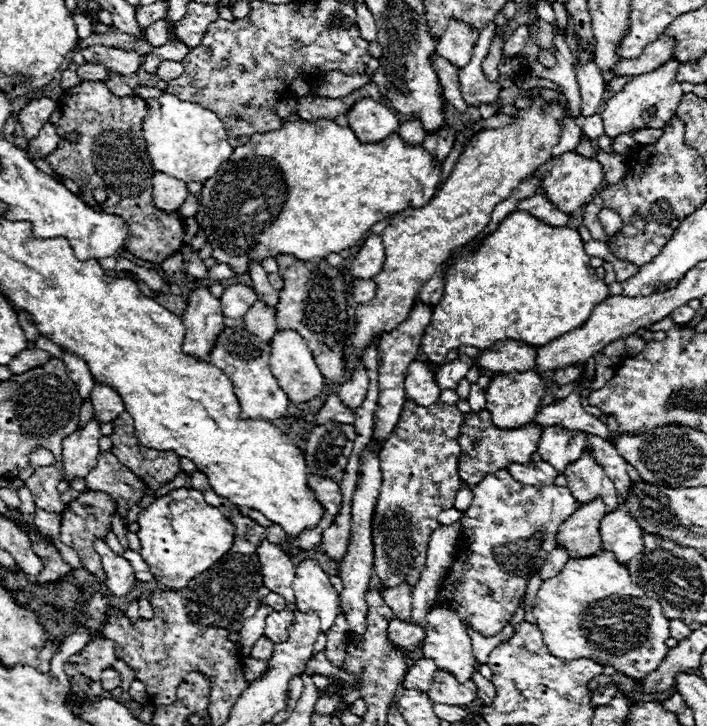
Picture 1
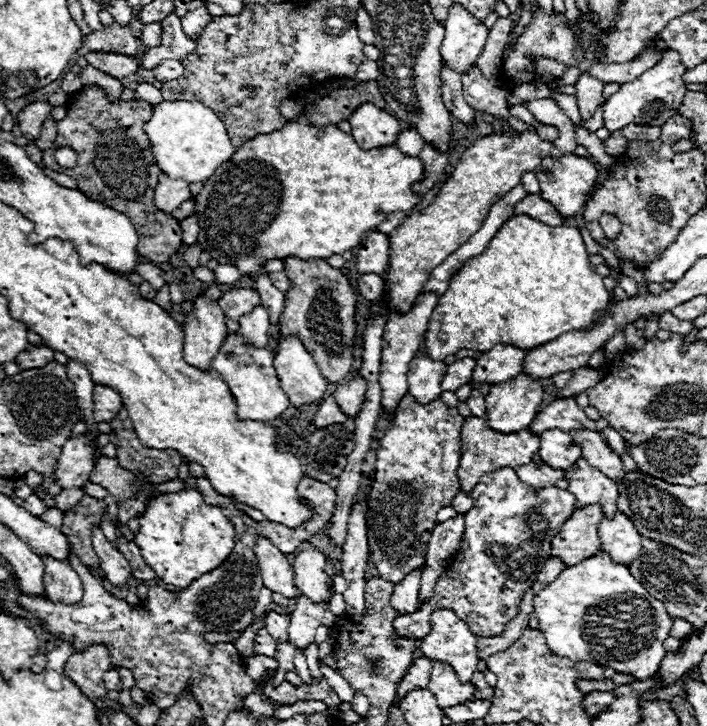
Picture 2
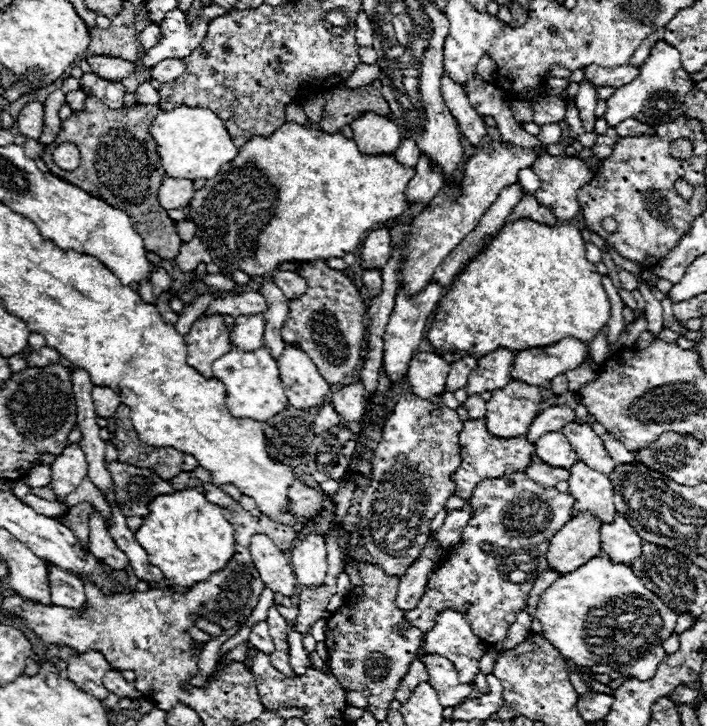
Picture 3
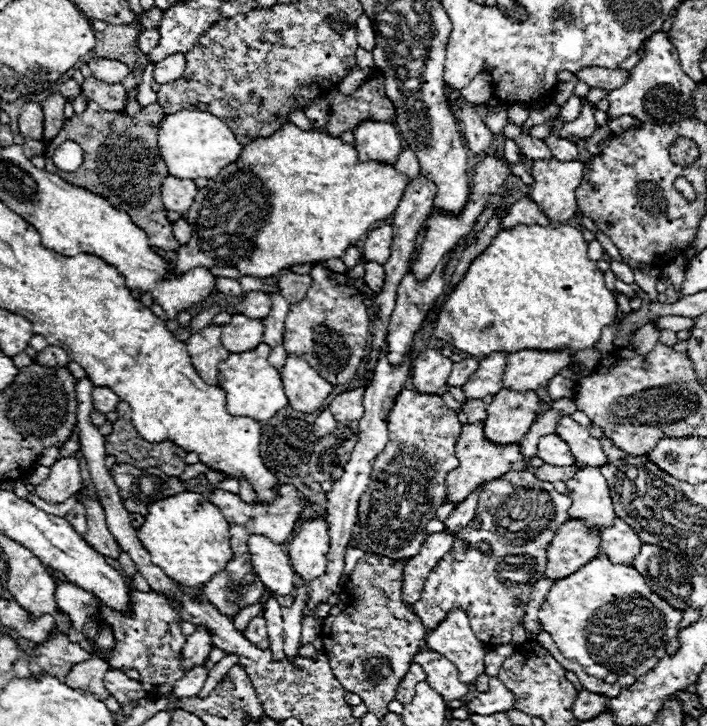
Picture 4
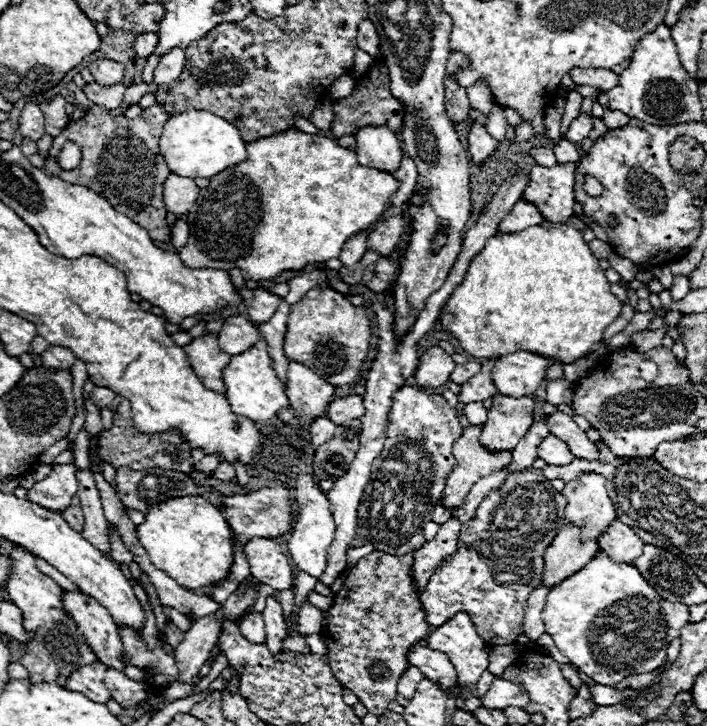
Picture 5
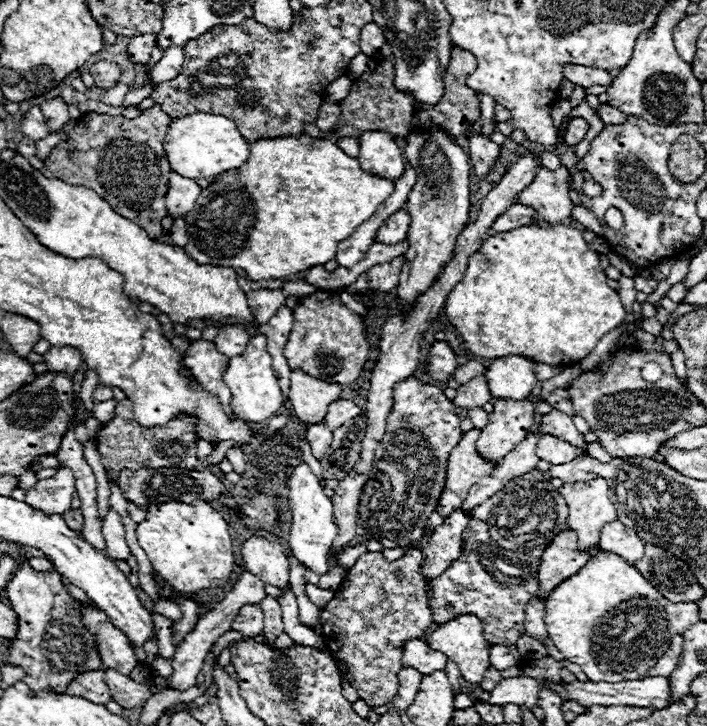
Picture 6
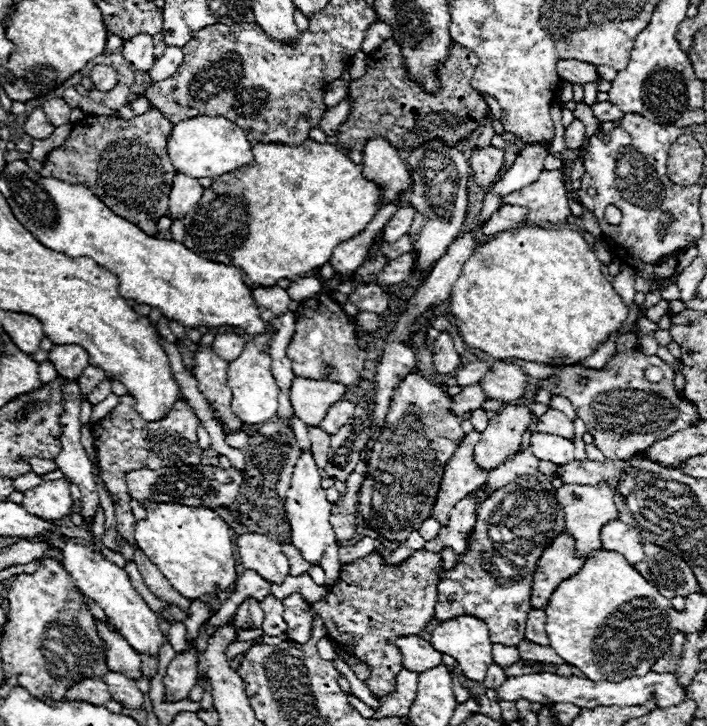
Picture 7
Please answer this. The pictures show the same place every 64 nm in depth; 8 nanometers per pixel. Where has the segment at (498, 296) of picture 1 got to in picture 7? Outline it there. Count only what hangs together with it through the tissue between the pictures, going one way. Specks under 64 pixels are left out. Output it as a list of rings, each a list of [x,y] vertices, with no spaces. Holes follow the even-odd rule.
[[[520,228],[520,230],[508,230],[508,232],[500,232],[494,240],[482,244],[480,248],[474,250],[474,254],[470,256],[470,260],[466,262],[458,282],[452,288],[450,294],[450,314],[456,320],[456,328],[462,336],[462,340],[476,350],[486,352],[488,356],[496,358],[496,360],[504,360],[504,358],[520,358],[526,362],[542,362],[542,364],[550,364],[550,366],[562,366],[562,364],[574,364],[580,362],[588,356],[592,356],[598,346],[602,342],[608,340],[610,334],[618,332],[622,322],[628,318],[628,306],[624,304],[624,300],[616,294],[614,286],[606,280],[606,276],[600,270],[600,262],[596,258],[596,254],[592,252],[592,248],[586,244],[586,240],[576,232],[576,230],[544,230],[544,228]]]

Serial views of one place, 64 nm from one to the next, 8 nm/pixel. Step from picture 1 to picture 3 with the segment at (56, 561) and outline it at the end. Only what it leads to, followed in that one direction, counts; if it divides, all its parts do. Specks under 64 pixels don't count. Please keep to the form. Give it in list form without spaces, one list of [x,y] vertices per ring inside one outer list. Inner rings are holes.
[[[48,564],[48,578],[50,578],[50,598],[52,604],[72,610],[82,610],[86,602],[86,592],[82,582],[52,564]]]

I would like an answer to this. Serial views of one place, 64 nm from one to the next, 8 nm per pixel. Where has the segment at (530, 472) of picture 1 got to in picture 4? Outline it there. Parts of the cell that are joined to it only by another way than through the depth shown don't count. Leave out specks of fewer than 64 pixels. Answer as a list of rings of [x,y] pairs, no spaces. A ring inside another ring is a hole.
[[[544,464],[544,466],[536,468],[534,474],[544,482],[556,482],[556,480],[564,480],[566,482],[576,474],[578,468],[580,468],[578,464],[574,464],[574,466],[548,466],[548,464]]]

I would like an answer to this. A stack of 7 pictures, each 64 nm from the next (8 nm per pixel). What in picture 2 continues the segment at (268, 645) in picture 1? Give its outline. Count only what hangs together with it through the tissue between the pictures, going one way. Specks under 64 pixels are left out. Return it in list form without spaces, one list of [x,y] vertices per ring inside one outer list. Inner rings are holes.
[[[260,628],[254,638],[254,654],[262,656],[274,656],[276,654],[276,642],[270,638],[266,628]]]

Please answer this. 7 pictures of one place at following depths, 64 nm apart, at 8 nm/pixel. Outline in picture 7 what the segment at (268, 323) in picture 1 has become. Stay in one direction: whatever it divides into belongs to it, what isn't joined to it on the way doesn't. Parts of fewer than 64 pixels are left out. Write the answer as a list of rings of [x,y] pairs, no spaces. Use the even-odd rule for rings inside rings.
[[[224,332],[224,334],[218,334],[212,342],[212,350],[224,358],[226,362],[232,362],[234,358],[238,358],[238,354],[242,352],[244,348],[244,340],[238,332]]]

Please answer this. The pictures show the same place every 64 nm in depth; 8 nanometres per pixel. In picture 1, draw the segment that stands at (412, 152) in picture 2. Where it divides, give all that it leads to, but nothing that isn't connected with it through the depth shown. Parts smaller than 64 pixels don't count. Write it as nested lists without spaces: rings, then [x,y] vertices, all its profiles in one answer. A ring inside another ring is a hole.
[[[408,120],[404,124],[400,124],[398,128],[398,136],[408,144],[408,146],[422,146],[424,140],[424,128],[418,120]]]

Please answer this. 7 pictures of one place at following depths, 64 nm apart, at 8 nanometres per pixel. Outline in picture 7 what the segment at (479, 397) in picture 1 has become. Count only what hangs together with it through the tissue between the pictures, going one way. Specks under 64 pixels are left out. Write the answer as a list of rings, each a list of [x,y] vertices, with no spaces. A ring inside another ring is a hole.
[[[474,410],[474,414],[470,414],[470,422],[472,422],[476,432],[482,432],[488,428],[490,420],[488,420],[488,414],[484,410]]]

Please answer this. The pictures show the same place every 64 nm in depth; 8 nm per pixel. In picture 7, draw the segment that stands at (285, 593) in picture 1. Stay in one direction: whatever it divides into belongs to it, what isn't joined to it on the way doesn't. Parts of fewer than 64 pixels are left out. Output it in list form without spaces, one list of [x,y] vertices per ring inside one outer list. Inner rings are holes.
[[[242,534],[236,540],[236,548],[242,566],[248,570],[256,570],[262,578],[272,584],[282,584],[284,578],[290,574],[290,566],[280,550],[280,544],[264,534]]]

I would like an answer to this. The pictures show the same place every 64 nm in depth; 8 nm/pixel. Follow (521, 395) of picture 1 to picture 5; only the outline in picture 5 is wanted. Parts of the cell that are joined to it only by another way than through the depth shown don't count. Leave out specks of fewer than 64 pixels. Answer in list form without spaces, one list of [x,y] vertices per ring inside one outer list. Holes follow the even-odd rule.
[[[502,396],[492,398],[486,426],[482,426],[480,442],[492,452],[512,450],[534,424],[534,396]]]

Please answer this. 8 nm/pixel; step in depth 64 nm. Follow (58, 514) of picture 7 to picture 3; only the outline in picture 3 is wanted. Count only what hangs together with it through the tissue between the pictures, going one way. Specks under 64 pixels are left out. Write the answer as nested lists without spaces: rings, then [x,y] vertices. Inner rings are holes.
[[[76,444],[76,446],[64,448],[64,452],[54,460],[50,470],[52,470],[50,486],[56,498],[60,500],[80,486],[82,478],[88,474],[88,462],[86,462],[84,452]]]

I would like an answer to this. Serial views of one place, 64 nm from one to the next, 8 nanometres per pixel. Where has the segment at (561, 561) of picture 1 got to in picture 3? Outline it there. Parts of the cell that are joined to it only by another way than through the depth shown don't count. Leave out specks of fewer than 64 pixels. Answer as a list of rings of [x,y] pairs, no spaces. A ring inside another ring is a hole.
[[[544,570],[536,580],[534,580],[534,586],[530,590],[530,598],[528,598],[528,614],[530,614],[530,620],[536,618],[536,606],[540,602],[540,596],[548,590],[548,586],[558,578],[556,572],[550,572],[550,570]]]

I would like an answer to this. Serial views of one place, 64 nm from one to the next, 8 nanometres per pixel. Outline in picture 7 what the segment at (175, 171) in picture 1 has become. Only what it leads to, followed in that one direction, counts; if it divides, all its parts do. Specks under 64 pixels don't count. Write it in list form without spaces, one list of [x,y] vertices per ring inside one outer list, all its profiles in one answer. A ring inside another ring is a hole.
[[[196,116],[178,122],[168,138],[168,156],[178,172],[184,172],[192,178],[214,178],[240,166],[248,166],[254,160],[246,132],[234,122],[216,116]]]

